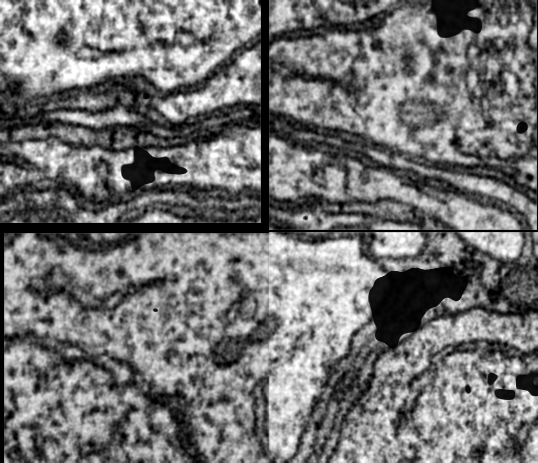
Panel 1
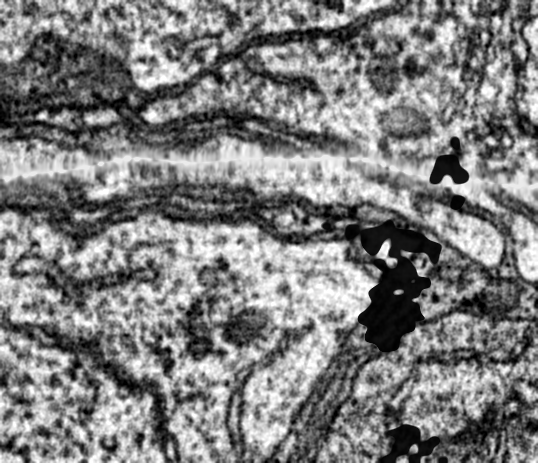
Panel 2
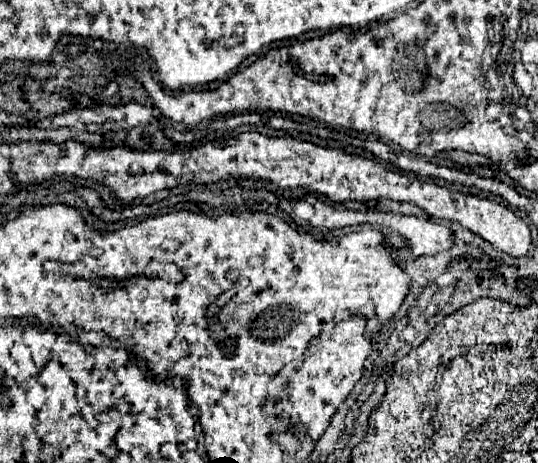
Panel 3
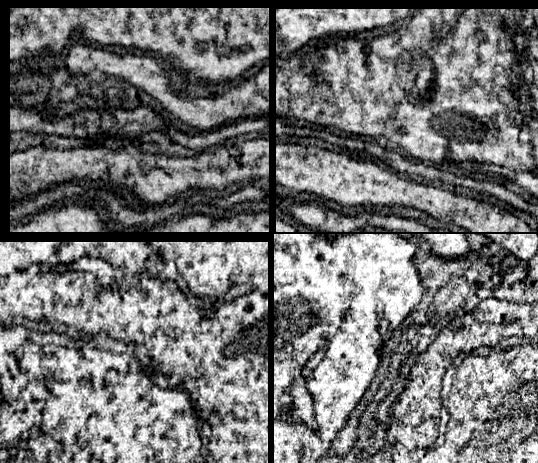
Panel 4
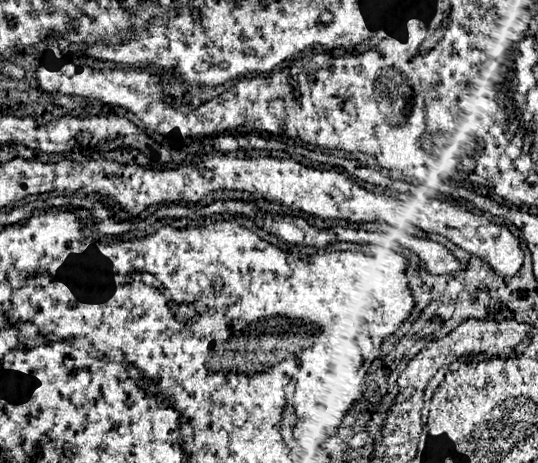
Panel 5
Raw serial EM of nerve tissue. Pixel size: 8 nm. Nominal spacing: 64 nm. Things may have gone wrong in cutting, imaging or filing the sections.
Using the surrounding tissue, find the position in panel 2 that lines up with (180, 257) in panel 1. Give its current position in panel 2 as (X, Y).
(154, 254)

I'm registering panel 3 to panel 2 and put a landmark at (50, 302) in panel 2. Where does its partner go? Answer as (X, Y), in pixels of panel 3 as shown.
(74, 308)

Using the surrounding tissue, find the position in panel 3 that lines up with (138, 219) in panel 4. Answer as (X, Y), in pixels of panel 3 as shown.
(128, 211)

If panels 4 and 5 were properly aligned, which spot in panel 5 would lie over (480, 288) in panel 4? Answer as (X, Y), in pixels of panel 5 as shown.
(459, 304)

